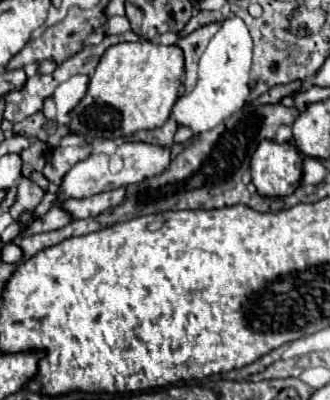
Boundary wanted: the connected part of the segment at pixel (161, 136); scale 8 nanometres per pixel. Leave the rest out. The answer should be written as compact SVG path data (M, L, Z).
M170 117L162 127L158 129L152 129L148 131L148 143L154 143L154 145L172 145L174 143L174 133L178 129L178 123Z

